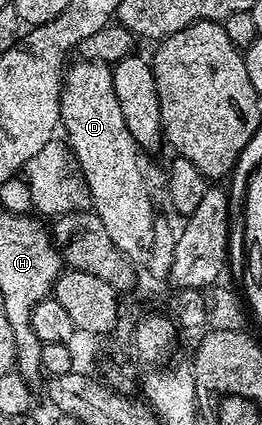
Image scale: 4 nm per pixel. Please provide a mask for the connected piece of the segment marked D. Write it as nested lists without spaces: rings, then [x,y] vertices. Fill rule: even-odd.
[[[79,59],[76,62],[72,69],[66,70],[63,94],[59,97],[61,129],[67,132],[65,141],[69,152],[87,185],[90,208],[105,223],[105,232],[117,243],[117,249],[139,263],[142,257],[144,260],[148,256],[157,220],[143,178],[143,165],[139,162],[141,150],[133,135],[129,135],[129,127],[125,127],[112,66],[101,61]]]

